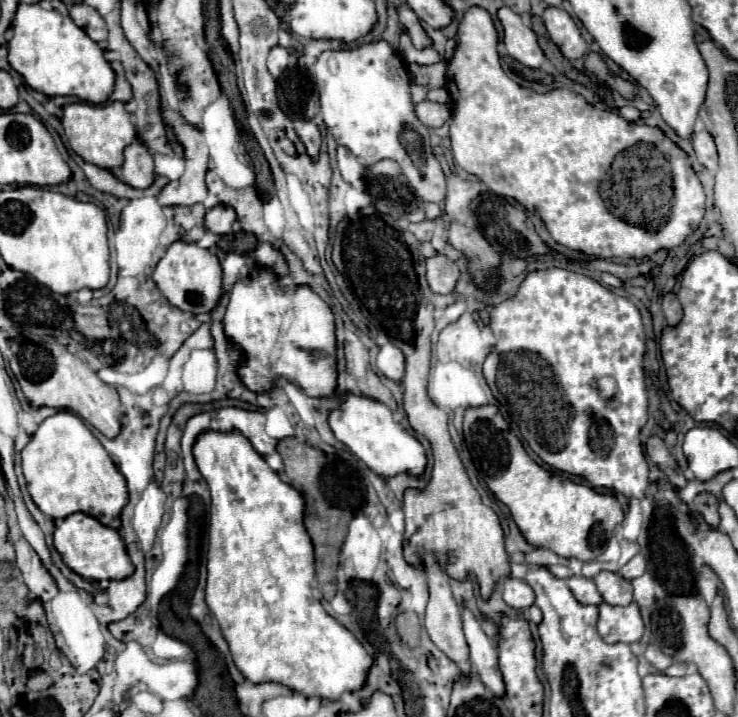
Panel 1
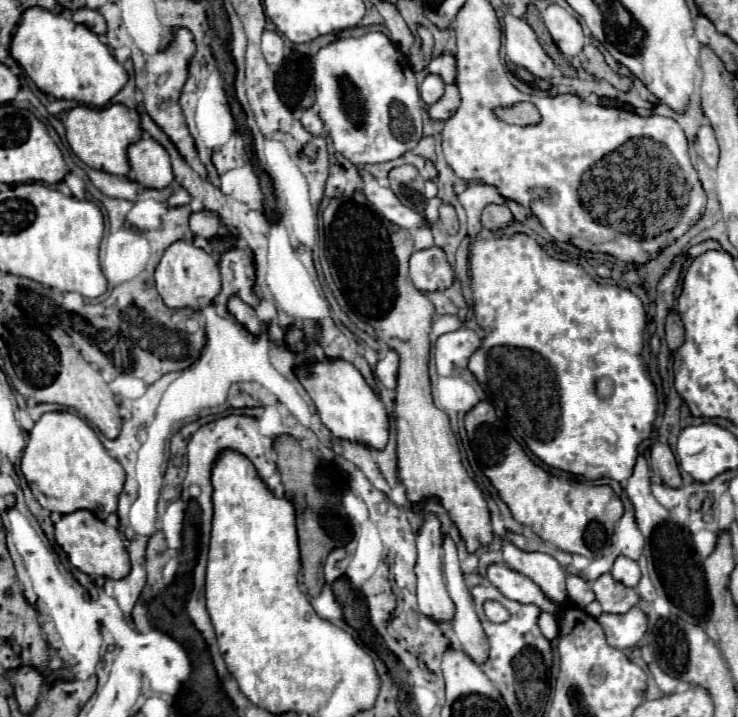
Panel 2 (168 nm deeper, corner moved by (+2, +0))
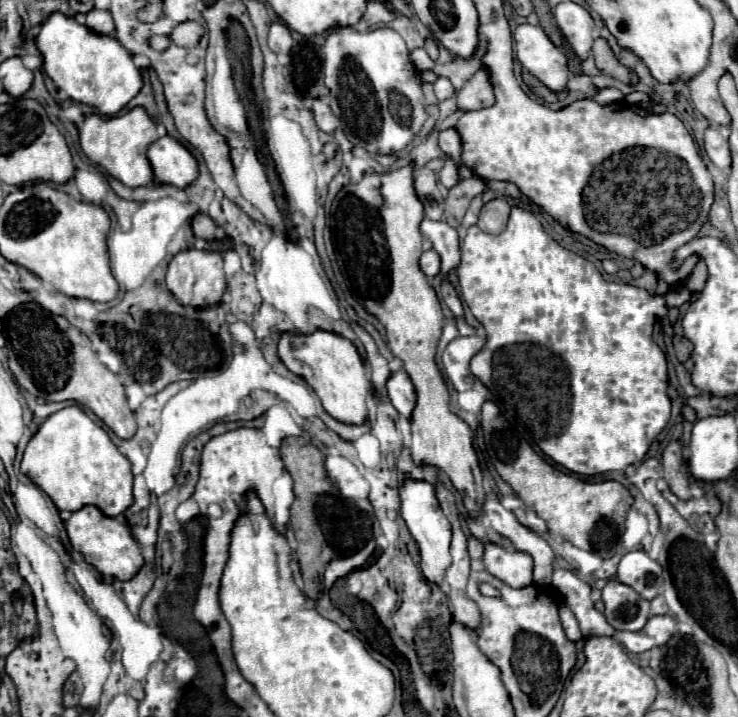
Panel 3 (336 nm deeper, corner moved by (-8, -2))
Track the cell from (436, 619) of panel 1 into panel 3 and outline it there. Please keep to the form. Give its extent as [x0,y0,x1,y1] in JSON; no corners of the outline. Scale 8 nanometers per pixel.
[401,479,451,585]

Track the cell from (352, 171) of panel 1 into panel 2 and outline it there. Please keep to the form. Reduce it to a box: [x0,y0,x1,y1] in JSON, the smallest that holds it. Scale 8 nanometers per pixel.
[361,171,429,229]

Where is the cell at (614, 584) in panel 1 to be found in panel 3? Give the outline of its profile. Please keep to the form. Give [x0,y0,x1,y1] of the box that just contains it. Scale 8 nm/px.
[601,579,651,631]

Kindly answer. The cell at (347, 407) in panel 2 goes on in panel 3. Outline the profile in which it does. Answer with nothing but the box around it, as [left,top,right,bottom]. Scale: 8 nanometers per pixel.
[279,331,373,425]

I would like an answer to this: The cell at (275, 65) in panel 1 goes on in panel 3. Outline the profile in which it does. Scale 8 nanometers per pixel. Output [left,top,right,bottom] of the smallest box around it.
[269,23,293,53]

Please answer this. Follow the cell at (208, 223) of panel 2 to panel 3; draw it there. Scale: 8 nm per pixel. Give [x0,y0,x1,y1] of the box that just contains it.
[193,213,215,241]

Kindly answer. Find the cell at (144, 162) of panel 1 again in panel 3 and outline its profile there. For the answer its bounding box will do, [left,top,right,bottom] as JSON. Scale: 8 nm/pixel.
[147,135,197,189]

